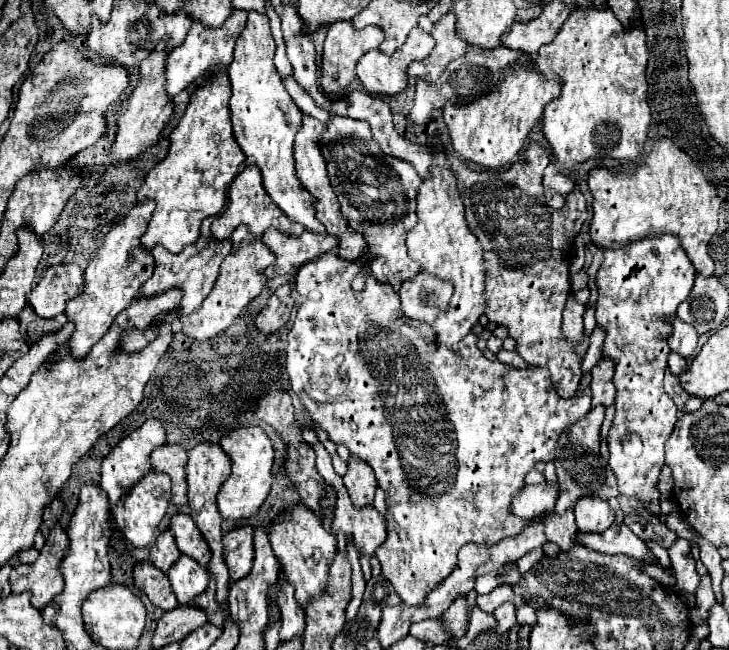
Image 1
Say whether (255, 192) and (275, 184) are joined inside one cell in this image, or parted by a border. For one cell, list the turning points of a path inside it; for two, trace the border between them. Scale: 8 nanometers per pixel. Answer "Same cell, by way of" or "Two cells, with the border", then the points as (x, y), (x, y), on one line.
Two cells, with the border (247, 163), (252, 163), (259, 167), (263, 178), (263, 185), (269, 197), (283, 211), (286, 218), (304, 225), (306, 230)

